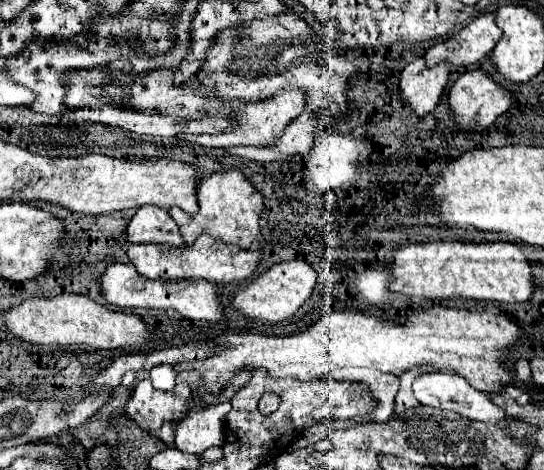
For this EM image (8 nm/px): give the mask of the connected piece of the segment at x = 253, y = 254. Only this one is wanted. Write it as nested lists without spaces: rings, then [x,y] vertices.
[[[202,235],[196,239],[192,247],[184,247],[180,251],[164,251],[156,245],[130,245],[128,257],[136,271],[148,279],[210,279],[214,283],[230,283],[230,281],[246,281],[252,279],[256,273],[258,263],[262,261],[260,251],[252,249],[240,249],[234,245],[224,245],[208,235]]]

